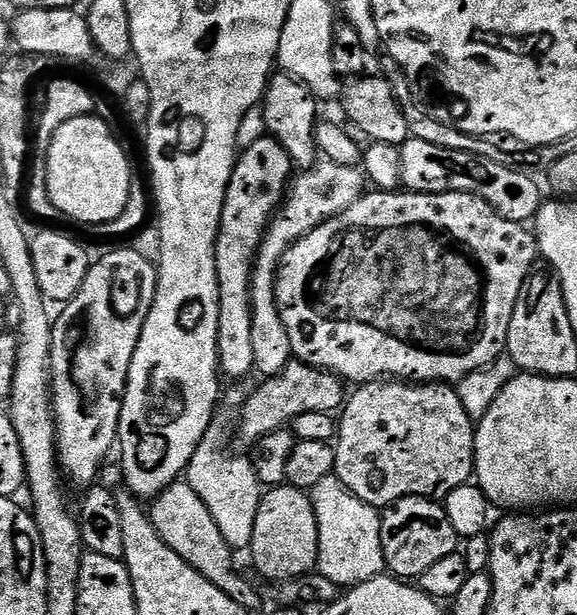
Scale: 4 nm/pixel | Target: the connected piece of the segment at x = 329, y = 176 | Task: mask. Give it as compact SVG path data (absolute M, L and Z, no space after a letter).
M323 159L312 168L305 169L302 176L293 181L288 189L288 199L278 209L266 230L266 237L258 248L258 259L254 261L254 273L250 279L250 310L252 312L252 362L254 372L262 378L280 375L290 363L294 351L288 342L288 330L280 318L274 293L274 277L282 262L283 254L300 238L316 230L324 222L336 218L348 210L364 195L364 176L357 167L349 168Z

